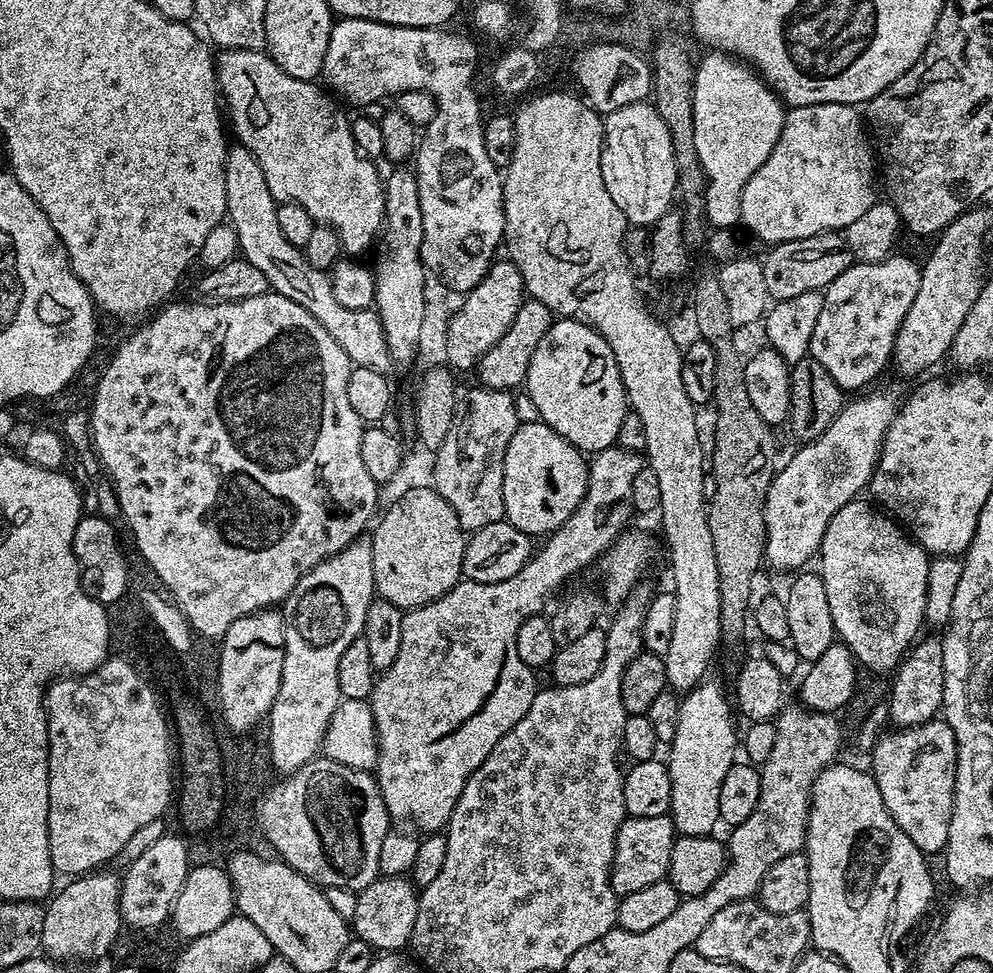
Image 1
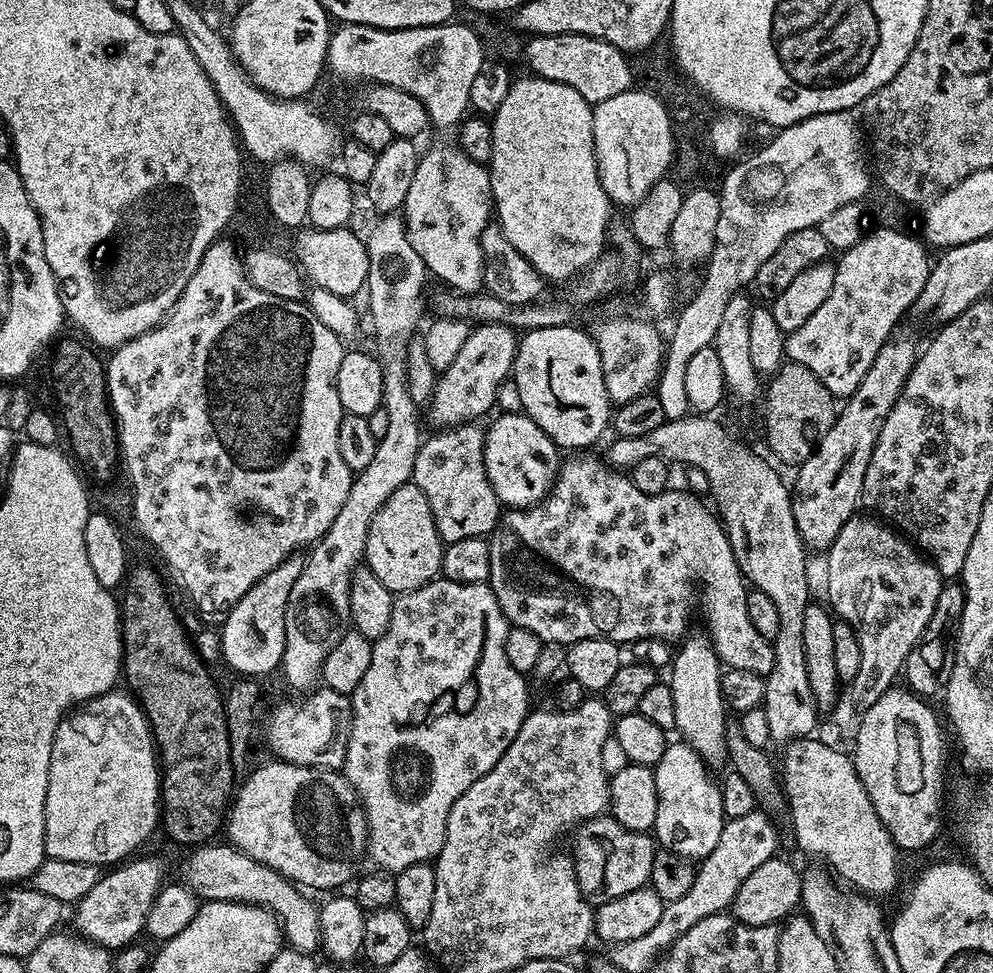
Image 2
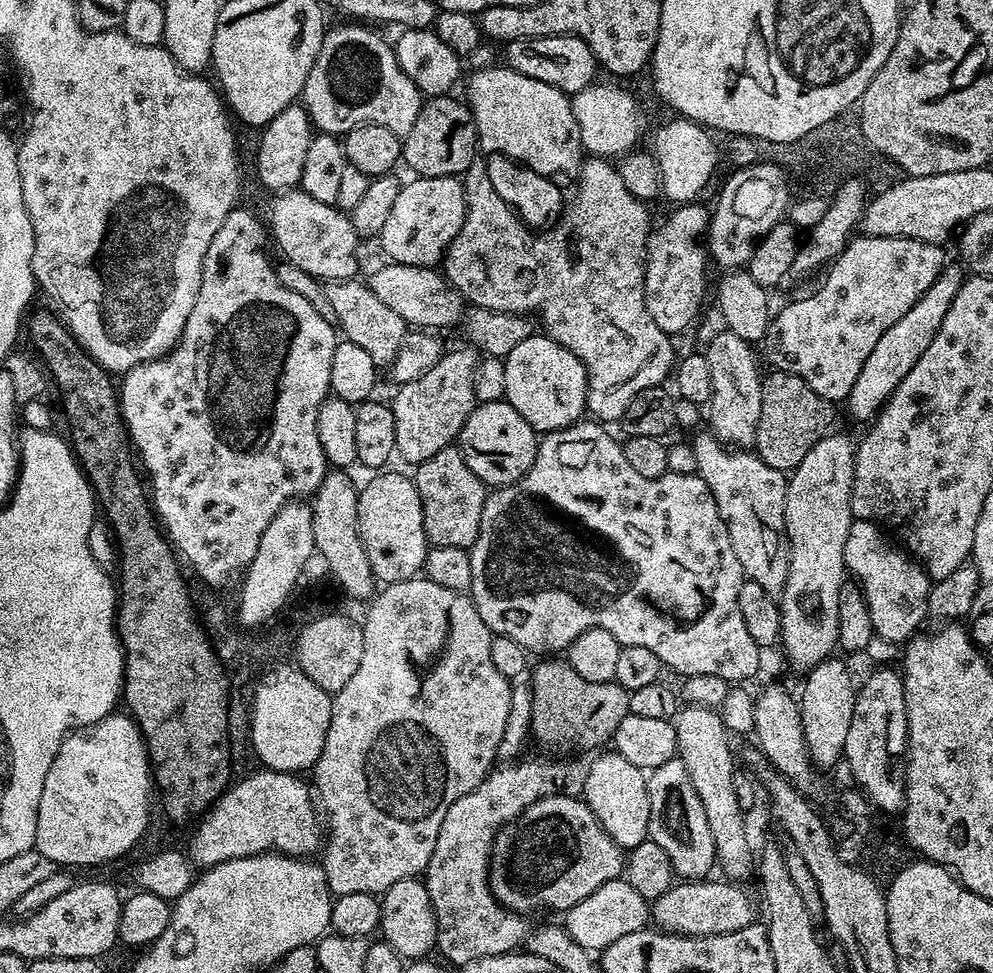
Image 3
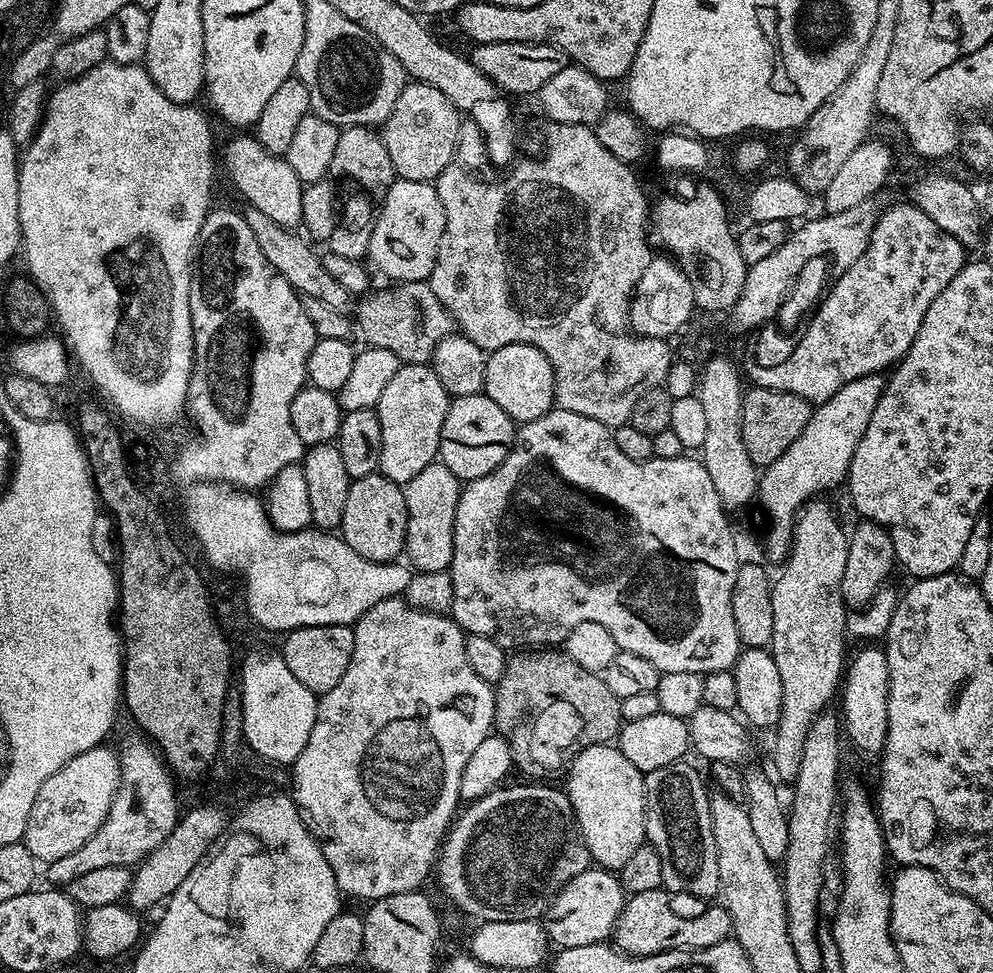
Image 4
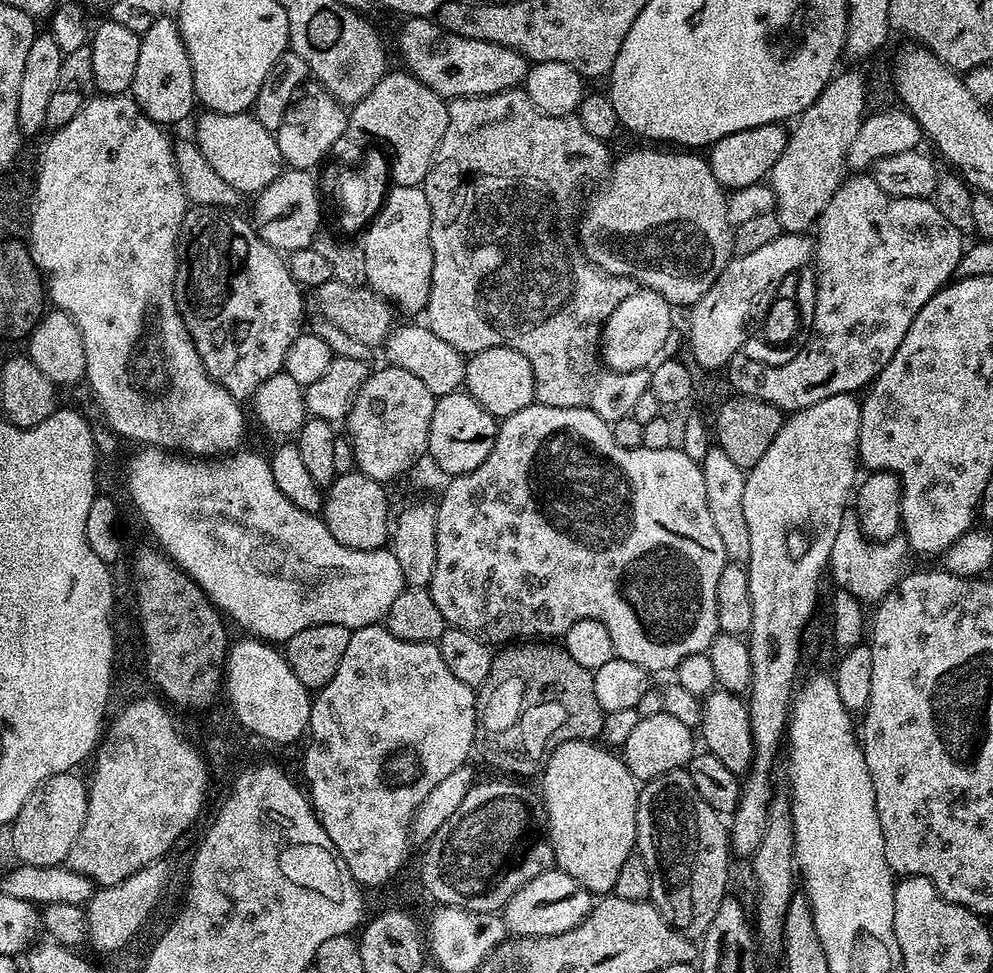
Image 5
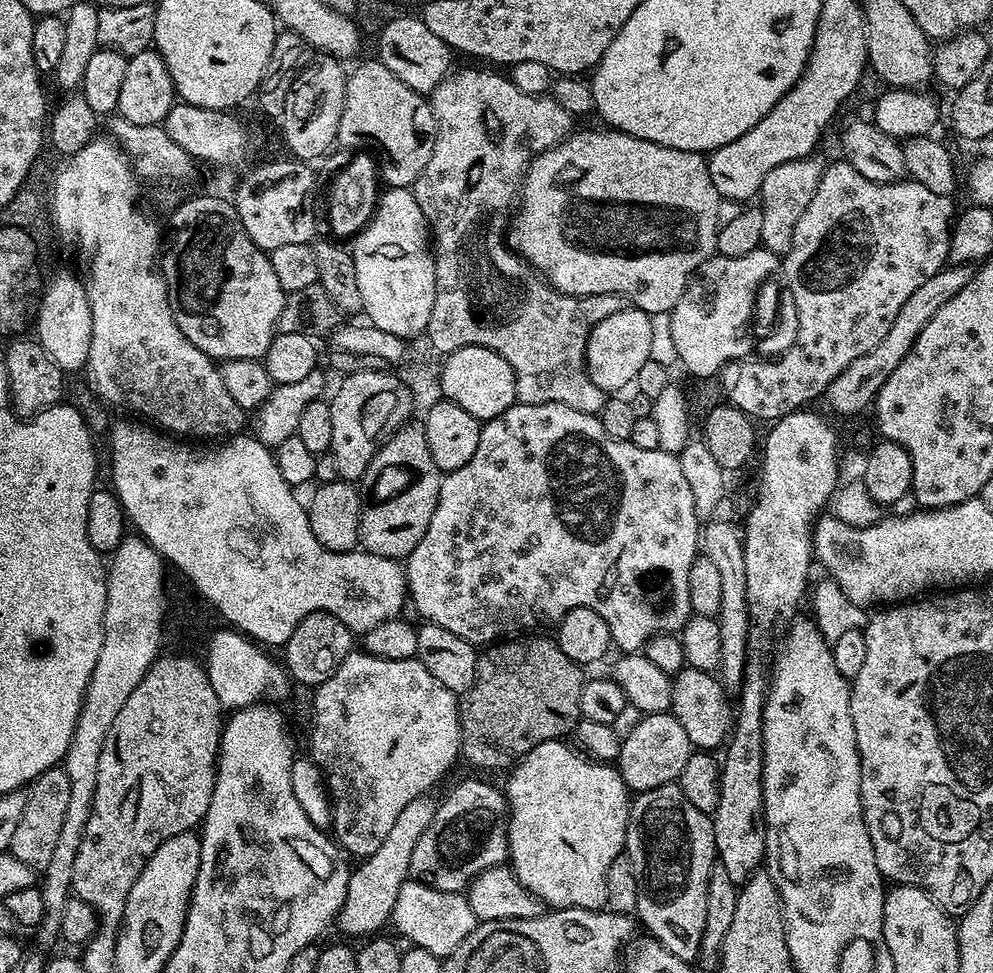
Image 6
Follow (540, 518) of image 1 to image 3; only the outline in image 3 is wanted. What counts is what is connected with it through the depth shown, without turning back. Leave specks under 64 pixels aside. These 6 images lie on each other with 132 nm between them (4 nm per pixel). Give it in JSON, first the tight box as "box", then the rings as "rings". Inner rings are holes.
{"box":[458,399,538,486],"rings":[[[505,399],[477,403],[470,418],[466,418],[458,437],[458,447],[462,458],[466,458],[466,466],[470,466],[470,470],[474,470],[474,474],[478,474],[478,478],[486,486],[518,482],[518,478],[522,478],[534,462],[537,443],[538,433],[530,426],[530,422],[526,422],[526,418],[522,418],[522,414],[518,414],[518,410],[514,410],[514,406],[510,406]]]}

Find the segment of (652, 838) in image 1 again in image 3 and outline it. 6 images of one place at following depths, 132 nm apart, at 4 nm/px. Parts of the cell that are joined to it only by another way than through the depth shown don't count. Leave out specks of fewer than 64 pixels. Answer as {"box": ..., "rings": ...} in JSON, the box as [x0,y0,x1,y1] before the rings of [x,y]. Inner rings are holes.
{"box":[488,795,626,914],"rings":[[[579,795],[544,796],[531,804],[517,820],[504,825],[492,843],[492,858],[488,866],[488,885],[494,898],[510,912],[529,914],[539,908],[567,910],[578,906],[582,898],[590,898],[598,886],[621,879],[626,859],[625,849],[619,848],[594,818],[590,806]]]}

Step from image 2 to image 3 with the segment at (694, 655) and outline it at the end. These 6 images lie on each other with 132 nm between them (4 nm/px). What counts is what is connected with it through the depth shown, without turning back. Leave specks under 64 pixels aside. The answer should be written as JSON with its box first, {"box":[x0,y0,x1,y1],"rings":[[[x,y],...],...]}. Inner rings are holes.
{"box":[674,706,754,882],"rings":[[[684,706],[674,717],[676,726],[676,754],[690,774],[694,790],[702,802],[706,822],[710,825],[710,838],[714,838],[716,864],[732,882],[744,882],[754,872],[754,852],[748,841],[748,828],[744,825],[746,813],[738,806],[738,793],[734,791],[734,774],[738,764],[732,761],[732,744],[728,727],[722,722],[719,711],[699,706]]]}

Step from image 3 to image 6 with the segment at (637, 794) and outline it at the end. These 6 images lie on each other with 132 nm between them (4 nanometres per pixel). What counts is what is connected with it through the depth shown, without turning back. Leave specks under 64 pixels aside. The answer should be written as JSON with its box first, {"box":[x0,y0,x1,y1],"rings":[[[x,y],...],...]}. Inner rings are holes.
{"box":[506,739,630,912],"rings":[[[563,739],[542,742],[520,757],[511,769],[512,777],[506,787],[508,860],[512,873],[526,890],[535,893],[549,909],[585,908],[599,912],[606,905],[606,874],[610,862],[625,851],[630,790],[615,767],[585,758],[575,747],[567,748],[564,743]]]}

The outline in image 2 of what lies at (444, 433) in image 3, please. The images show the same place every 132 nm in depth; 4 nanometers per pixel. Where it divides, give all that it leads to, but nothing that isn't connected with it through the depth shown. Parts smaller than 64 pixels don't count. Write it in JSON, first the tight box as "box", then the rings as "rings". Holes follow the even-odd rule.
{"box":[426,323,518,429],"rings":[[[477,323],[469,331],[462,350],[458,350],[458,358],[450,362],[448,368],[439,373],[436,385],[432,391],[432,398],[426,405],[426,416],[436,423],[437,429],[455,428],[457,424],[466,424],[479,421],[479,416],[484,416],[488,411],[496,408],[496,395],[502,386],[502,382],[509,379],[512,371],[512,363],[516,357],[516,345],[518,343],[517,329],[510,325]]]}

